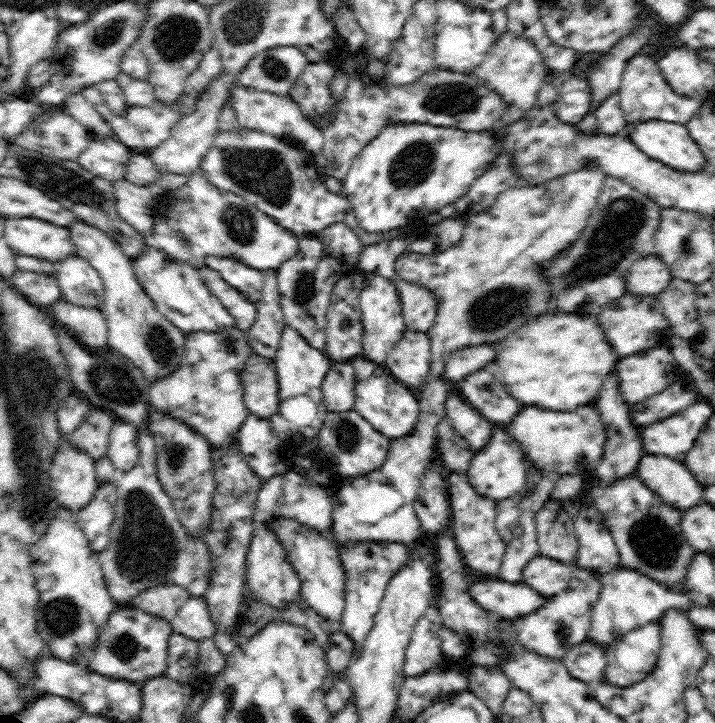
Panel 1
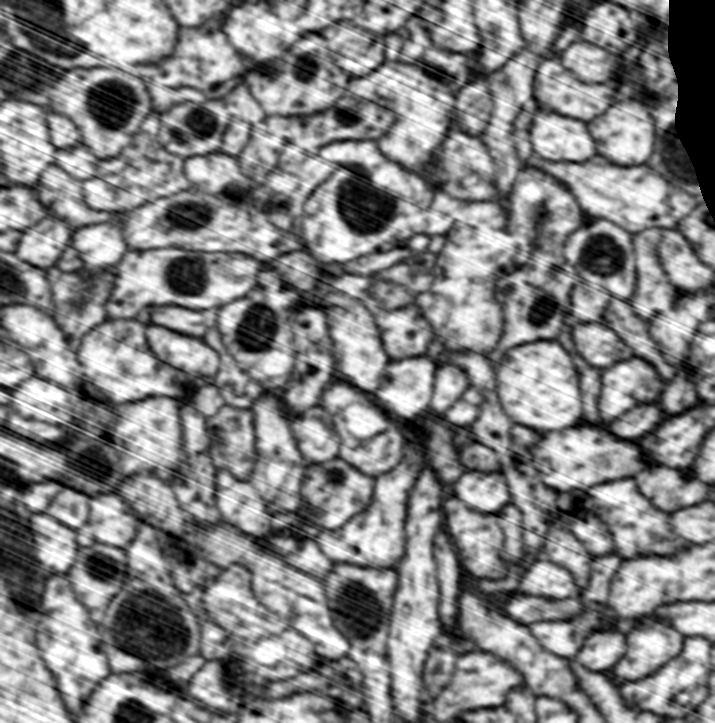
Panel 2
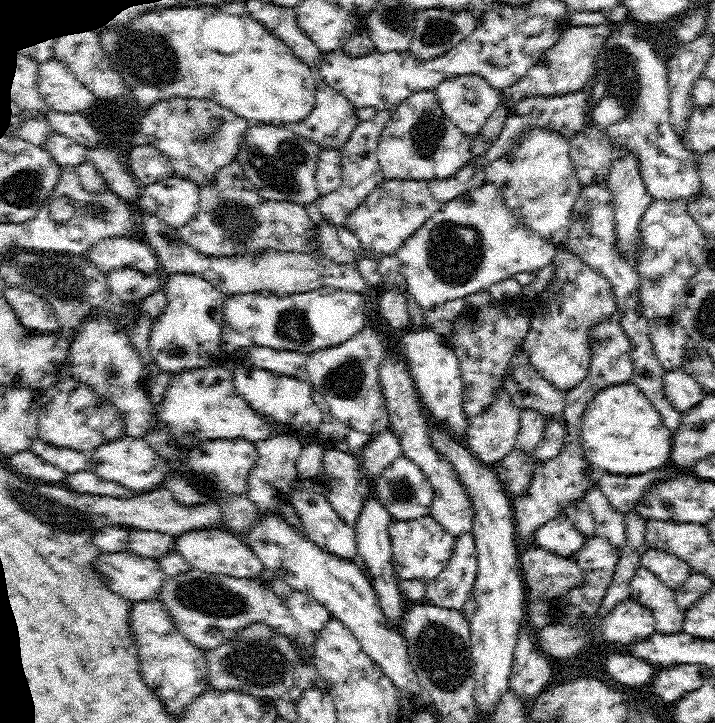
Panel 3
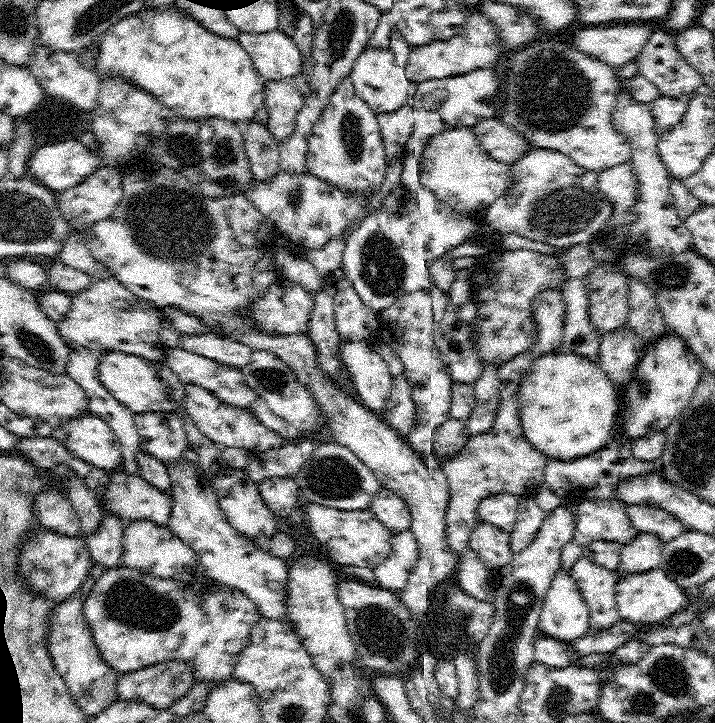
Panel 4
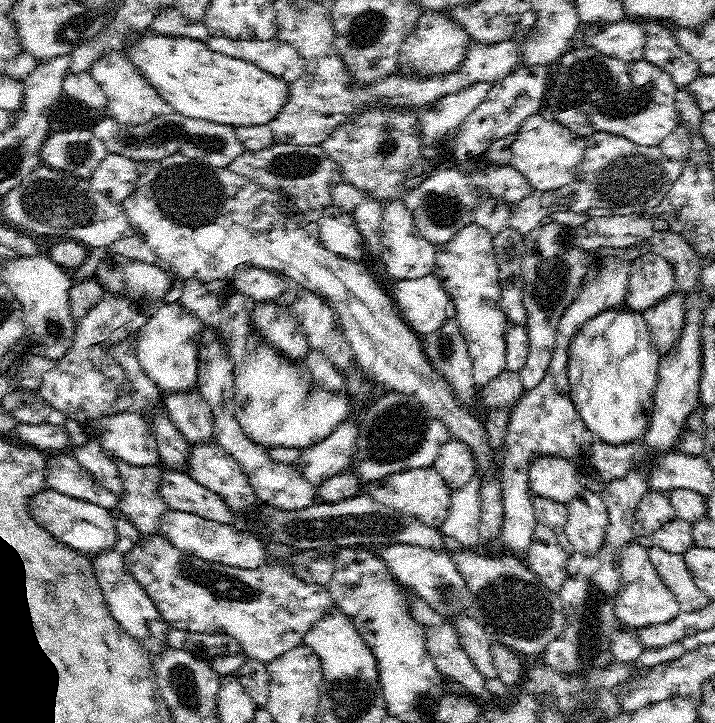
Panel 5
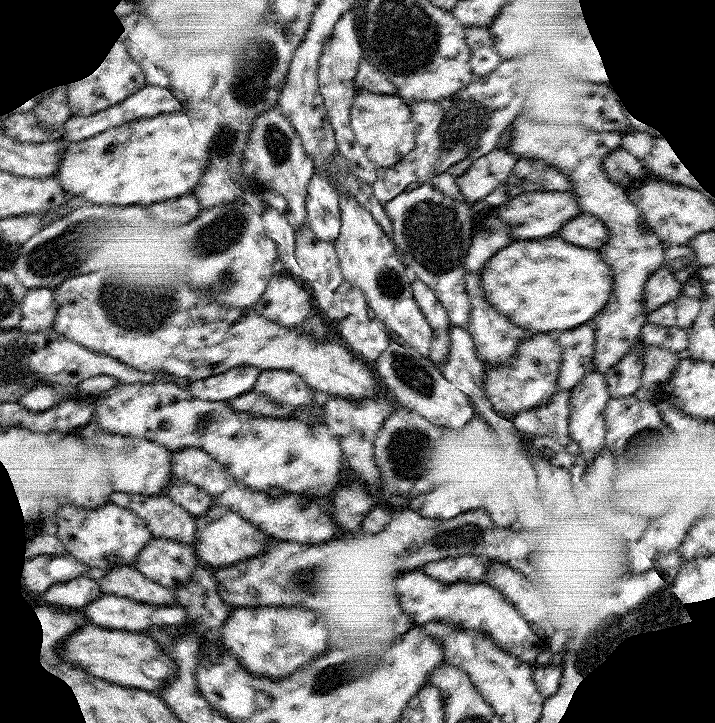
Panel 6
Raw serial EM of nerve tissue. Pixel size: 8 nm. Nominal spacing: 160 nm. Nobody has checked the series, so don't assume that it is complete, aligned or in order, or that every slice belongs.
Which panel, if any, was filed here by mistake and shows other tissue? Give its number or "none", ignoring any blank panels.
none

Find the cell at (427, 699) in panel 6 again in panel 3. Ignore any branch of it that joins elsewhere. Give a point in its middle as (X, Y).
(317, 716)

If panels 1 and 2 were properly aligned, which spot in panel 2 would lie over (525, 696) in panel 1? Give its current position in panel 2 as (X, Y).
(551, 695)

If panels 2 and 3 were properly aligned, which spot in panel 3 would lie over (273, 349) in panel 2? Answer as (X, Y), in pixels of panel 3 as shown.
(368, 395)

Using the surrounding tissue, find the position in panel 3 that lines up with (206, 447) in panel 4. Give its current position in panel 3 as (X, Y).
(272, 462)

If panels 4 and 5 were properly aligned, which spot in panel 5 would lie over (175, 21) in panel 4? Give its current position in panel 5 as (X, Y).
(172, 23)

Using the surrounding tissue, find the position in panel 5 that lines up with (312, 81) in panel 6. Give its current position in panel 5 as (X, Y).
(459, 123)

